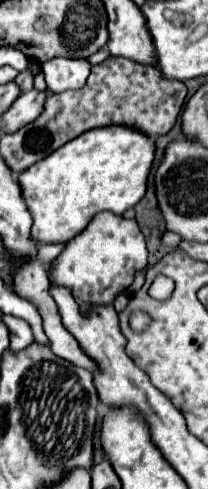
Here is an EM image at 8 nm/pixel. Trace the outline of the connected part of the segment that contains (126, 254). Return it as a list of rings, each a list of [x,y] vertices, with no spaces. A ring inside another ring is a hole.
[[[98,212],[90,224],[72,238],[62,254],[50,264],[50,282],[54,286],[64,286],[72,292],[84,316],[90,314],[92,306],[112,304],[118,294],[128,290],[134,282],[138,270],[148,266],[148,250],[144,234],[140,232],[136,220],[126,220],[124,216],[112,212]]]

